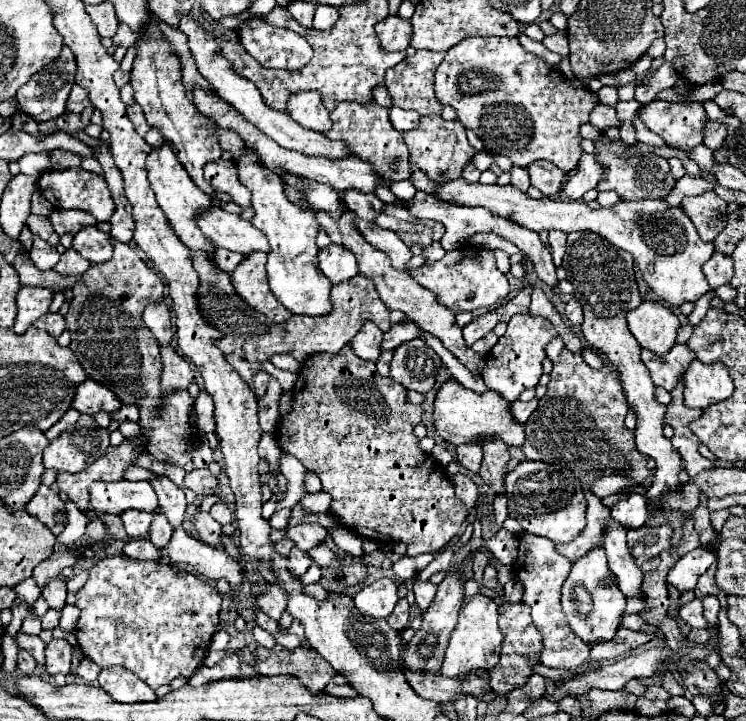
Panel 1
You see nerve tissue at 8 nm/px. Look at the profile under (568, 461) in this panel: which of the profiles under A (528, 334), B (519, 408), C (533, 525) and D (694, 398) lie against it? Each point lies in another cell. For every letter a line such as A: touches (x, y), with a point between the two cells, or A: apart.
A: touches (546, 344)
B: touches (532, 412)
C: touches (560, 467)
D: apart

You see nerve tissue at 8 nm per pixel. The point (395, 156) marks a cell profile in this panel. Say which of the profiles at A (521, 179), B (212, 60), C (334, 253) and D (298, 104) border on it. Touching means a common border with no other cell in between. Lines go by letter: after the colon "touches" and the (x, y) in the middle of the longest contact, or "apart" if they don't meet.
A: apart
B: touches (339, 142)
C: apart
D: touches (330, 121)

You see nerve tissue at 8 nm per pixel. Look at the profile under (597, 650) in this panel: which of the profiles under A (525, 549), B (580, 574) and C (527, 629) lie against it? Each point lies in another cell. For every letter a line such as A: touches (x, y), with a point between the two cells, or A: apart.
A: touches (589, 653)
B: touches (608, 640)
C: apart

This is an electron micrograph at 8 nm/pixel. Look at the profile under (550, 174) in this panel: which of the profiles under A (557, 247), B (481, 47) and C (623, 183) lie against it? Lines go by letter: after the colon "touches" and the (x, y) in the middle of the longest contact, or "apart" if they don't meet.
A: apart
B: touches (548, 161)
C: apart

